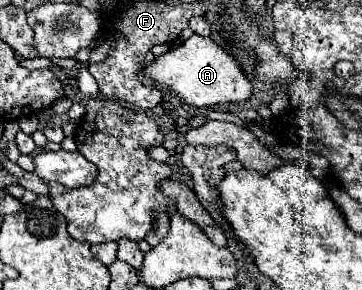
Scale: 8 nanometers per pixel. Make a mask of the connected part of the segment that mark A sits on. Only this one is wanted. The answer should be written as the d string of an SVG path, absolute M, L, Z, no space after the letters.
M192 35L180 47L168 51L162 57L144 69L152 81L166 83L174 93L178 93L186 103L196 107L210 107L216 103L230 103L230 101L246 101L252 95L252 83L238 65L238 61L220 47L214 39Z

